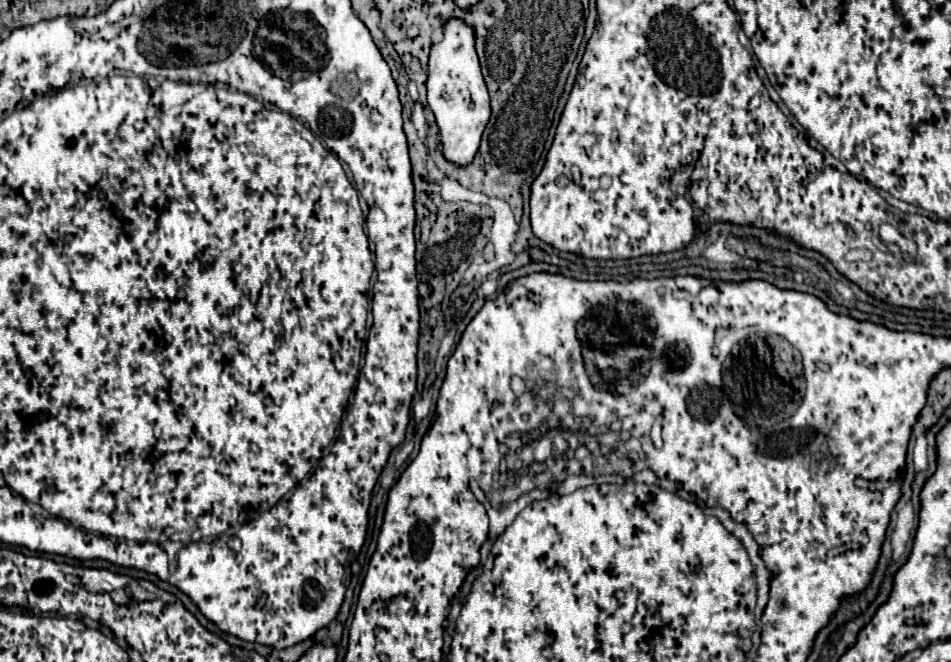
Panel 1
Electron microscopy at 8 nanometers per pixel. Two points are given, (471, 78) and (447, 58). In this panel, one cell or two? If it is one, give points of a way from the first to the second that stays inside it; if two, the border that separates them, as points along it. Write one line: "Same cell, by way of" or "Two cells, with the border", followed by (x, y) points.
Same cell, by way of (459, 66)

